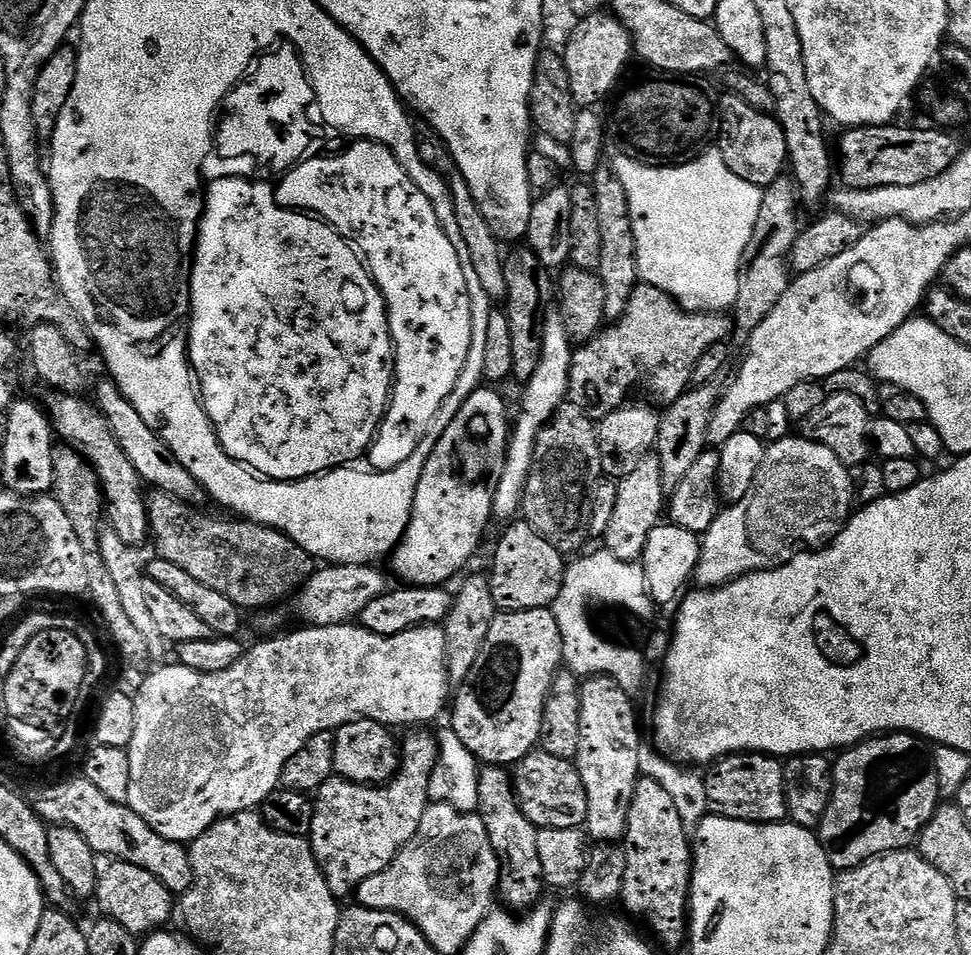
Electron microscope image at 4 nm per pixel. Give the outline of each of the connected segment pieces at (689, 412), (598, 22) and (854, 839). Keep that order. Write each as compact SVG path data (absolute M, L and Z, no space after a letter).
M713 382L689 387L687 392L683 392L676 401L663 409L654 454L660 459L665 489L676 488L678 482L682 482L682 478L686 478L686 473L694 467L694 462L698 462L698 458L709 447L710 418L722 395L721 385L718 385Z
M604 10L577 19L575 23L576 29L569 34L568 45L562 48L562 55L566 62L566 74L570 74L572 101L576 103L577 109L590 108L599 105L603 96L611 97L621 83L625 75L624 67L628 59L634 56L632 37L615 16Z
M889 732L872 737L870 740L862 740L859 744L853 744L852 747L843 749L835 757L832 765L832 797L830 806L826 806L826 814L822 818L818 829L818 839L826 858L832 863L833 869L845 870L856 868L860 864L866 863L877 856L883 856L884 853L900 852L904 849L911 849L920 839L920 831L934 818L937 808L942 803L942 786L938 782L938 770L934 770L934 762L929 745L921 740L919 736L912 735L911 732Z

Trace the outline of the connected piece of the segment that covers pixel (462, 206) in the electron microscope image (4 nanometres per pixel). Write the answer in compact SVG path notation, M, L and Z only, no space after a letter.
M424 130L419 133L420 153L427 164L437 168L439 172L451 174L447 177L450 186L450 194L454 198L454 214L458 217L458 226L462 233L462 239L466 241L466 254L470 254L470 263L474 271L478 273L480 285L486 290L486 294L493 302L507 301L506 294L506 270L504 269L505 253L500 252L502 241L490 230L490 222L482 218L482 210L478 210L478 202L474 202L474 194L470 194L470 186L466 186L466 178L456 171L456 163L452 161L452 155L447 146L440 141L439 136L431 130Z

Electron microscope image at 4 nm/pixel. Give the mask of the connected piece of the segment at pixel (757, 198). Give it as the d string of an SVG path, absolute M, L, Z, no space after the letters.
M708 150L697 155L695 160L689 160L683 164L675 166L653 166L644 164L640 160L635 160L627 154L620 154L616 161L611 161L610 167L625 187L629 196L630 218L633 222L634 242L636 243L636 260L639 279L650 286L658 286L666 294L670 294L682 308L687 308L689 312L723 312L727 313L735 305L738 298L738 270L742 262L742 254L754 234L754 226L758 222L758 210L762 210L762 198L764 188L758 185L751 185L750 182L743 181L736 174L727 168L726 162L719 150Z

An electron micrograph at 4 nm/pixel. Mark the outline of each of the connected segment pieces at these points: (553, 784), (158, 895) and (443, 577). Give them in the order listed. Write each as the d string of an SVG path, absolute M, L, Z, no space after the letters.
M533 750L515 765L514 783L522 814L526 814L526 818L536 829L584 828L588 813L586 786L582 786L582 778L573 761L556 758L543 750Z
M97 856L95 873L98 874L98 886L96 887L95 903L100 903L100 908L105 917L118 926L130 930L130 934L137 938L147 937L157 930L163 929L164 924L171 916L174 916L174 893L154 874L142 870L142 866L134 866L130 862L122 862L122 858L113 856Z
M482 386L462 402L462 410L450 426L446 426L446 434L434 446L434 454L426 458L426 466L422 470L422 478L418 478L418 490L414 494L412 517L404 531L404 537L391 553L392 568L396 571L397 581L417 588L434 588L447 585L472 560L472 555L480 548L484 540L484 531L488 523L494 520L492 511L492 494L500 481L500 470L508 457L508 438L510 435L510 416L504 400L497 389Z

